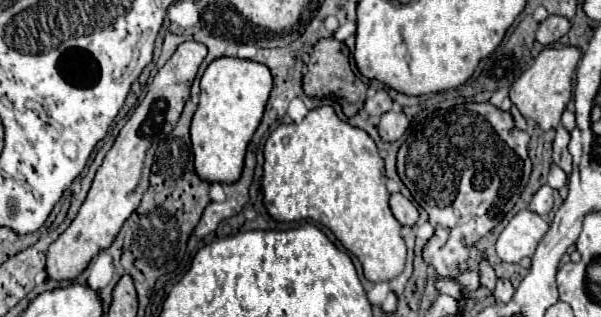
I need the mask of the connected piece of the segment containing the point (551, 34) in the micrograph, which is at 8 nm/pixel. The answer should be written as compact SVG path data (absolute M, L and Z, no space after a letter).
M548 16L544 22L540 22L540 28L536 32L536 40L544 46L550 46L550 44L558 42L570 30L570 26L572 26L570 18Z

